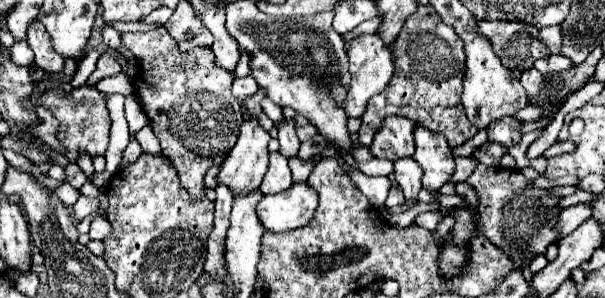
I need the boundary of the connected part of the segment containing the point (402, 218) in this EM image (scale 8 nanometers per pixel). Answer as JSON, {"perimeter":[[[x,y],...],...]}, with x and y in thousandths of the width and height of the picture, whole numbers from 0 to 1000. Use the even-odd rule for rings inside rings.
{"perimeter":[[[691,674],[679,701],[666,715],[648,718],[641,748],[645,758],[651,758],[655,765],[668,765],[684,748],[688,728],[696,715],[714,705],[726,705],[726,688],[721,678],[702,681]]]}

